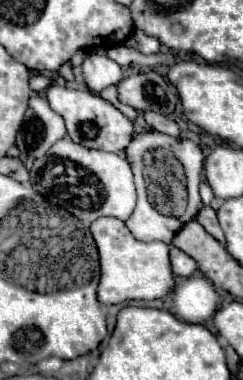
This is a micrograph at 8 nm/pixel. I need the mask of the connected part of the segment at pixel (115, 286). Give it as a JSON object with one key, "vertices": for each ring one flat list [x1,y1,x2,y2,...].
{"vertices":[[97,218,91,224,91,234,99,250,101,282,99,302,121,304,127,300,157,300,173,290,173,272,169,264,169,244,165,242,139,242,127,230,125,222,117,218]]}

